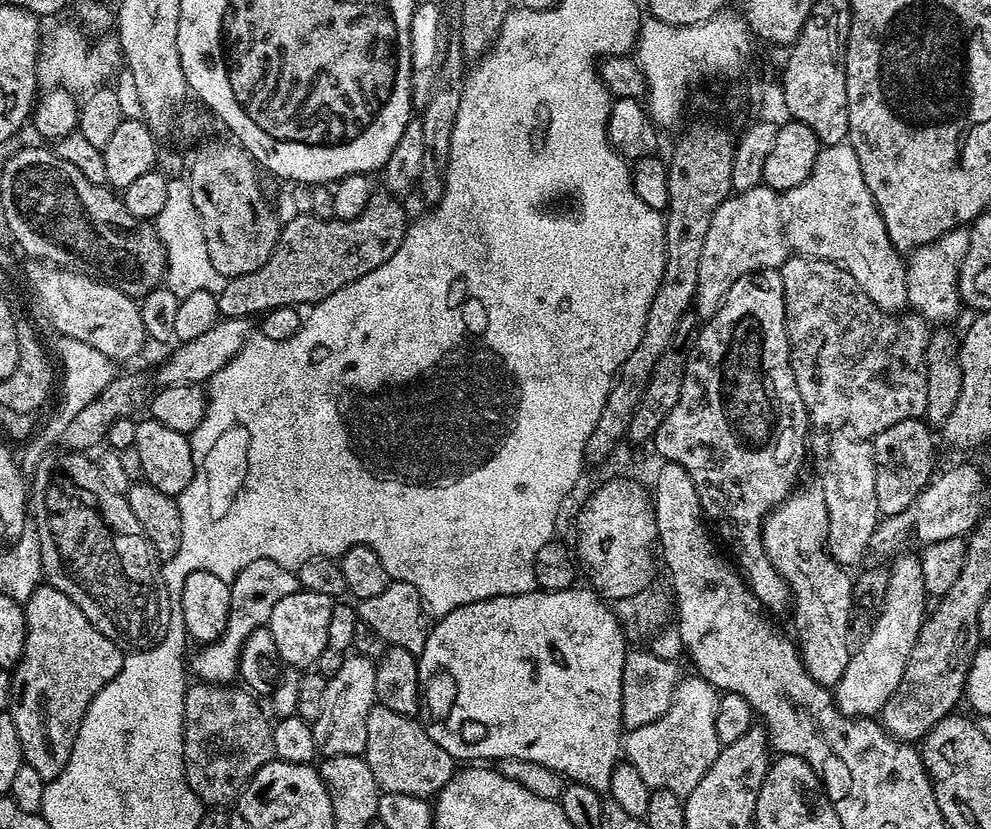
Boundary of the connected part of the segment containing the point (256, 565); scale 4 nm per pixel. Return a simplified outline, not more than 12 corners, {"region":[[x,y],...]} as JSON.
{"region":[[255,560],[231,581],[226,630],[190,668],[201,681],[228,684],[246,634],[298,591],[296,573]]}

